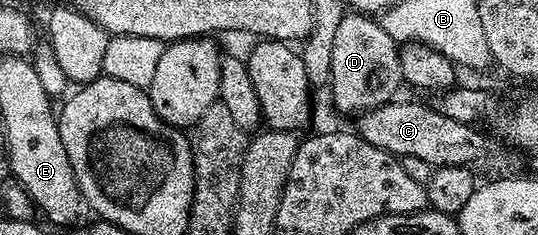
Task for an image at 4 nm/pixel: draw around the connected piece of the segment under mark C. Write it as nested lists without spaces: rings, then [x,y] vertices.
[[[392,100],[387,105],[378,106],[376,109],[366,110],[359,114],[357,125],[354,125],[355,132],[360,134],[366,143],[374,143],[374,147],[382,147],[382,151],[392,153],[395,157],[409,159],[413,157],[416,161],[425,161],[431,167],[471,167],[479,171],[488,165],[496,157],[496,145],[484,133],[479,133],[479,128],[458,123],[458,119],[450,119],[433,109],[431,104],[419,105],[419,100],[410,102],[398,102]]]

